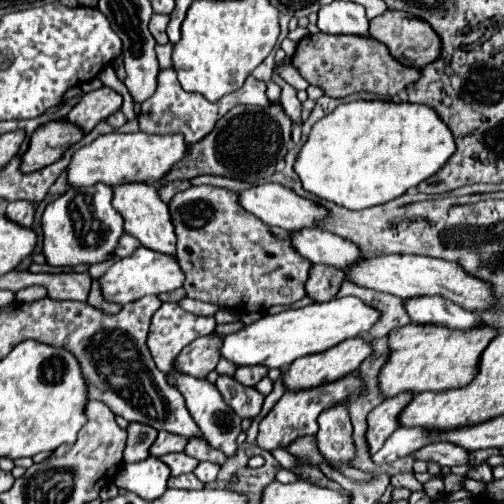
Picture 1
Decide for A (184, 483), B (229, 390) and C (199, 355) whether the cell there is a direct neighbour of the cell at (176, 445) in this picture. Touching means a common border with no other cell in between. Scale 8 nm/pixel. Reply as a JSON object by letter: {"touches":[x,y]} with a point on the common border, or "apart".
{"A":"apart","B":"apart","C":"apart"}

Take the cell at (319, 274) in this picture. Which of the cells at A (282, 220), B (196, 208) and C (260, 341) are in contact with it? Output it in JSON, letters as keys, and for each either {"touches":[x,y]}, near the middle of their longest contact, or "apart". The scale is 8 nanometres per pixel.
{"A":"apart","B":{"touches":[306,280]},"C":{"touches":[326,301]}}

